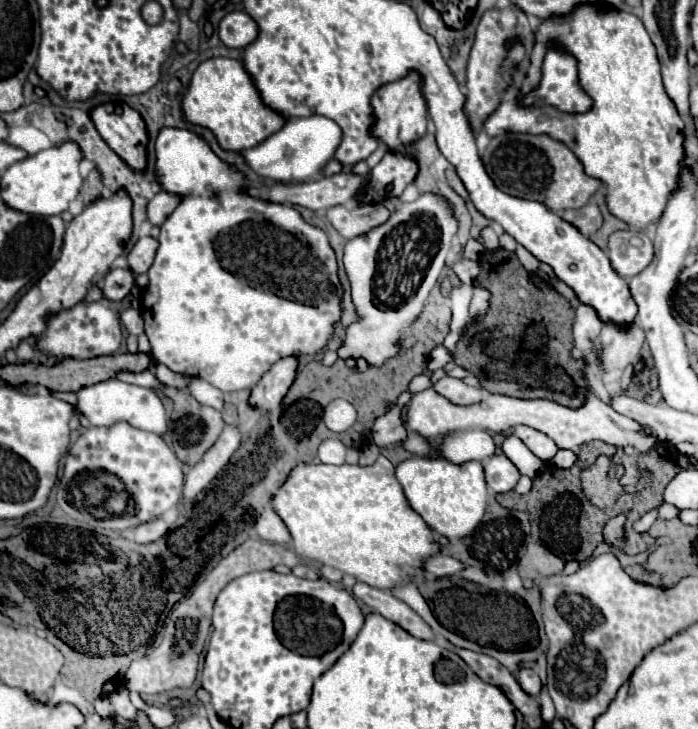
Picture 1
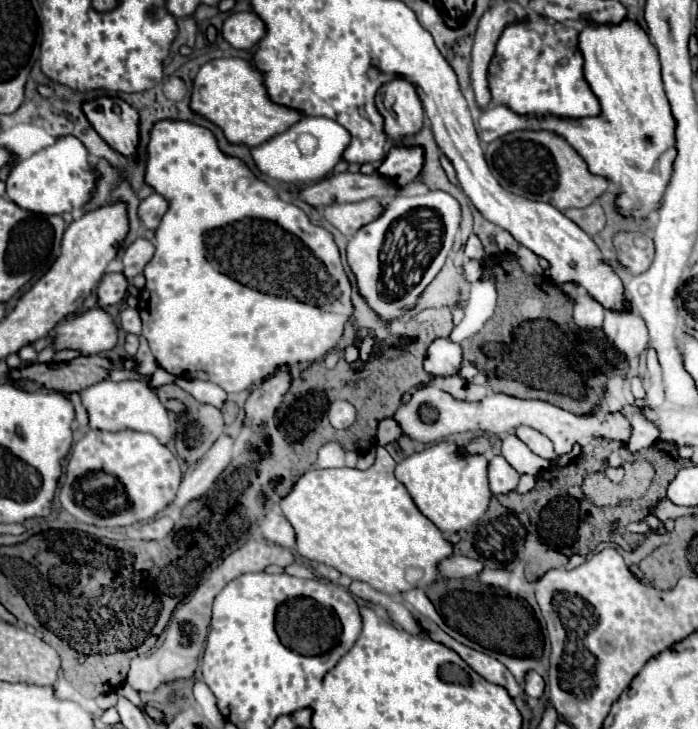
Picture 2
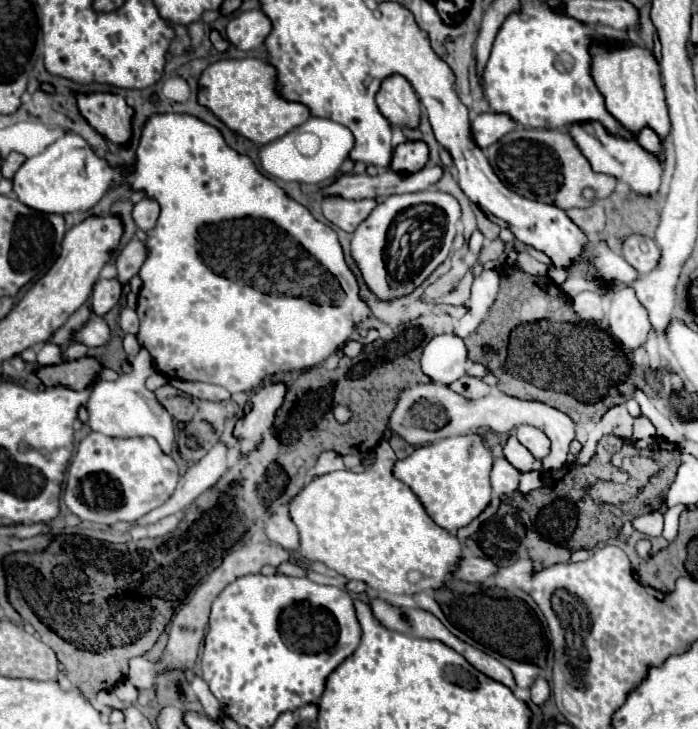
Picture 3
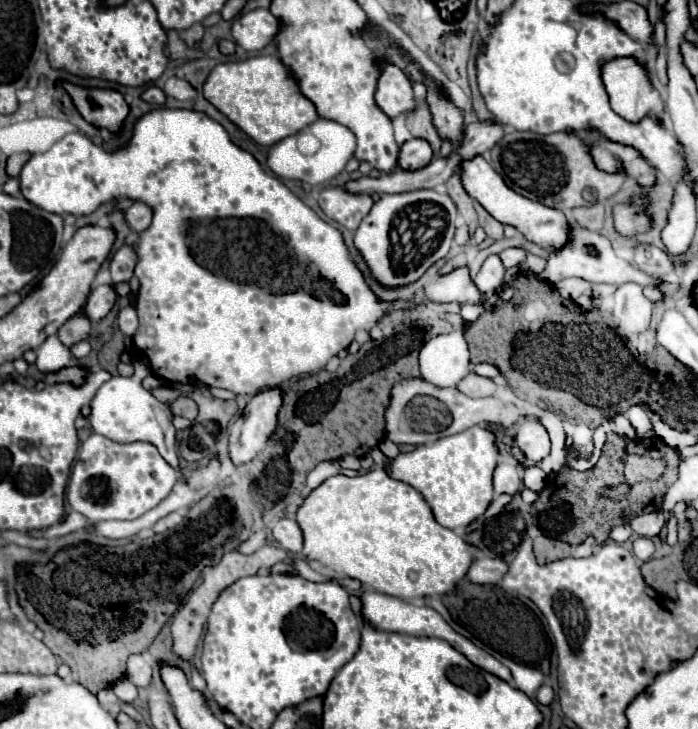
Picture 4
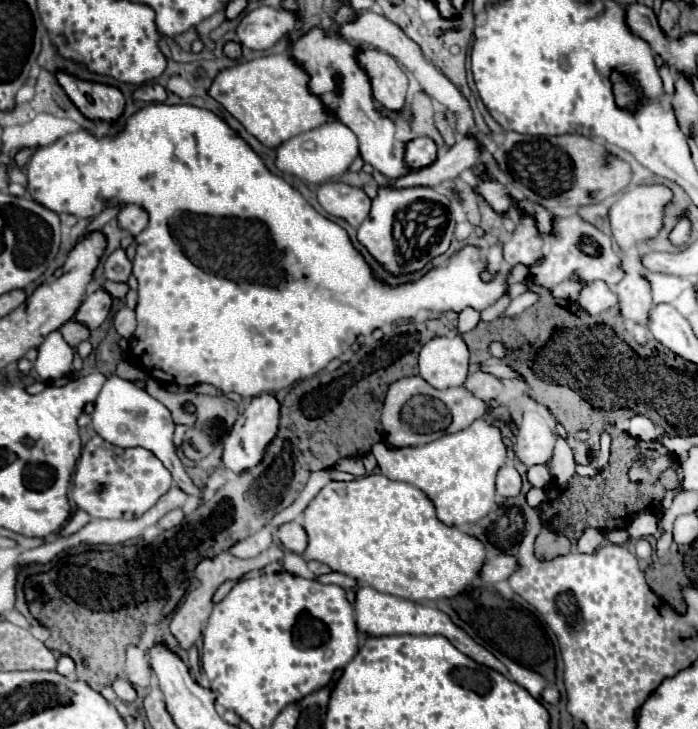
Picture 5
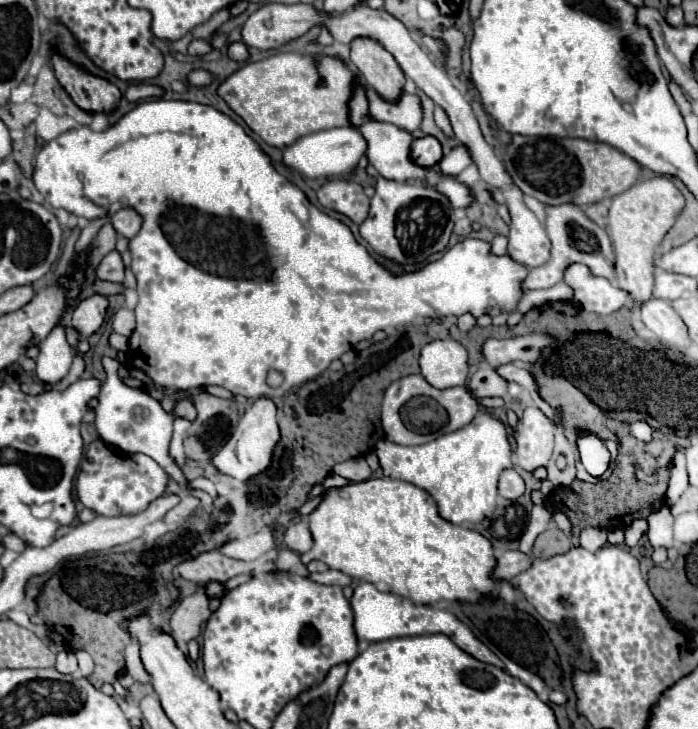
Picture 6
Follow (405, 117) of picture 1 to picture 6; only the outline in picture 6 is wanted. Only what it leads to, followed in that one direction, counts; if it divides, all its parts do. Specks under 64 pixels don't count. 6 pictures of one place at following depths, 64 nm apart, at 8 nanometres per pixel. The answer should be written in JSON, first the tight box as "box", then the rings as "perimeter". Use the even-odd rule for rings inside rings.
{"box":[350,38,404,102],"perimeter":[[[356,38],[352,42],[350,62],[360,76],[384,98],[394,102],[404,88],[404,74],[394,56],[372,38]]]}

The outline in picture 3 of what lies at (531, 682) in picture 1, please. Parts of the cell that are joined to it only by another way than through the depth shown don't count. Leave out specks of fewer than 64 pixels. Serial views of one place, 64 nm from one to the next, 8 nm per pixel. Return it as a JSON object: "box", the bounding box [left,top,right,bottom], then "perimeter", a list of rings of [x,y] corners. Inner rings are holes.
{"box":[530,678,550,704],"perimeter":[[[538,678],[530,692],[532,692],[532,702],[534,704],[544,704],[548,700],[548,696],[550,696],[550,686],[548,686],[548,682],[544,678]]]}

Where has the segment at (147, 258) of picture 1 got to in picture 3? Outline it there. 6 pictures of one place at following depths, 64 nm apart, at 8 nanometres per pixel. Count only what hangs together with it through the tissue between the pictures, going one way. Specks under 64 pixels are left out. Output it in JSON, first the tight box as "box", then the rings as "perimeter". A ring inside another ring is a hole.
{"box":[116,238,146,284],"perimeter":[[[132,238],[116,256],[116,280],[122,284],[130,282],[130,278],[138,274],[144,260],[146,260],[144,242]]]}

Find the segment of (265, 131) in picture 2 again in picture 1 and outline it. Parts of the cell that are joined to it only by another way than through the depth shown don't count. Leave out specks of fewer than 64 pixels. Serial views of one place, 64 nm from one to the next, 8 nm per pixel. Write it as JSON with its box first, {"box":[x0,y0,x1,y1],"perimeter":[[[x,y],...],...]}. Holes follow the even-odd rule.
{"box":[182,58,286,150],"perimeter":[[[210,58],[202,62],[192,74],[190,86],[182,98],[182,108],[186,120],[210,128],[224,150],[252,148],[286,124],[276,110],[262,102],[244,64],[232,58]]]}

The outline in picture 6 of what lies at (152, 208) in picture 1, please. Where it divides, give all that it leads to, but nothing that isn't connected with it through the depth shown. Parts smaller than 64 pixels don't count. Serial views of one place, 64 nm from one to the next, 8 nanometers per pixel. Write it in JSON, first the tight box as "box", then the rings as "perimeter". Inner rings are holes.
{"box":[110,208,142,238],"perimeter":[[[124,208],[124,210],[118,210],[116,214],[110,216],[112,220],[112,226],[114,230],[124,236],[124,238],[132,238],[140,226],[142,226],[142,218],[132,210],[132,208]]]}

